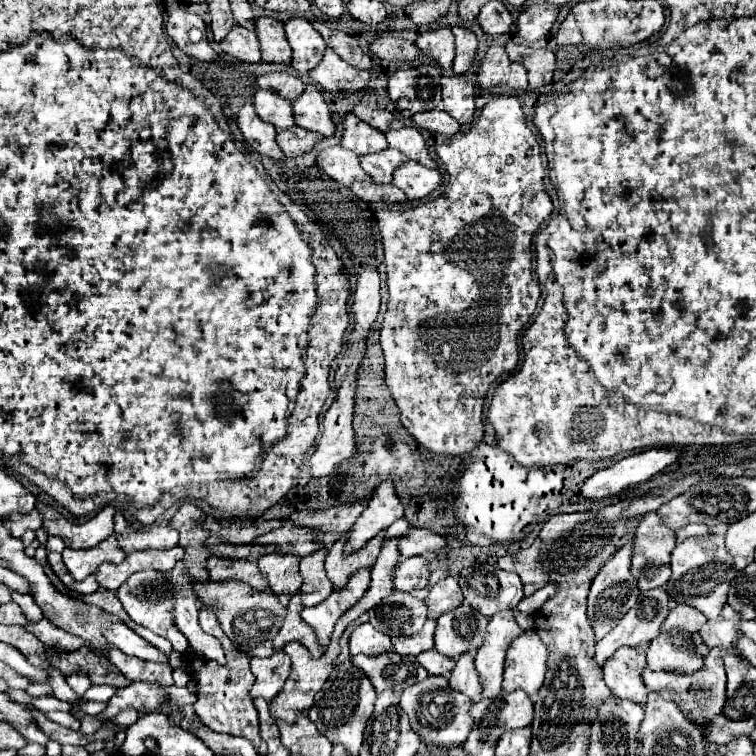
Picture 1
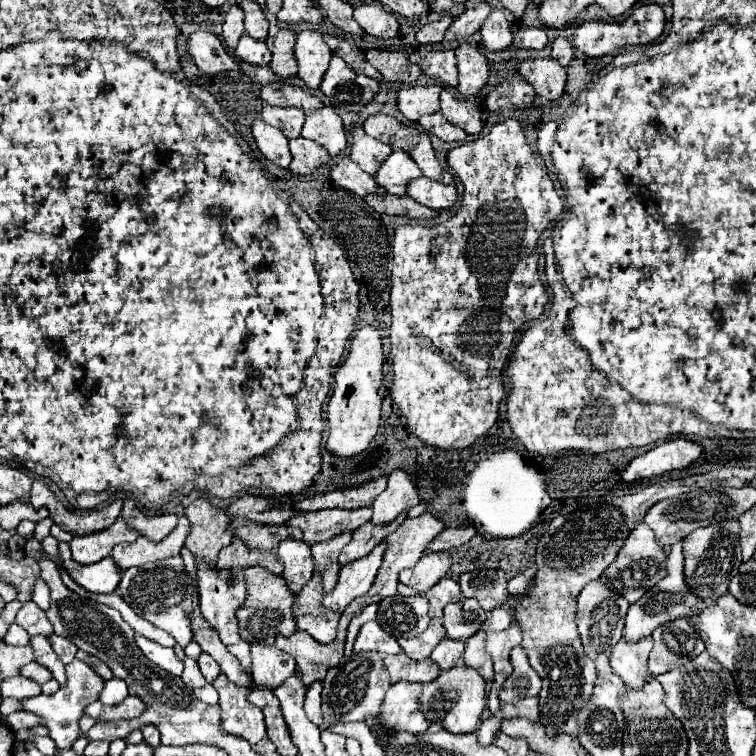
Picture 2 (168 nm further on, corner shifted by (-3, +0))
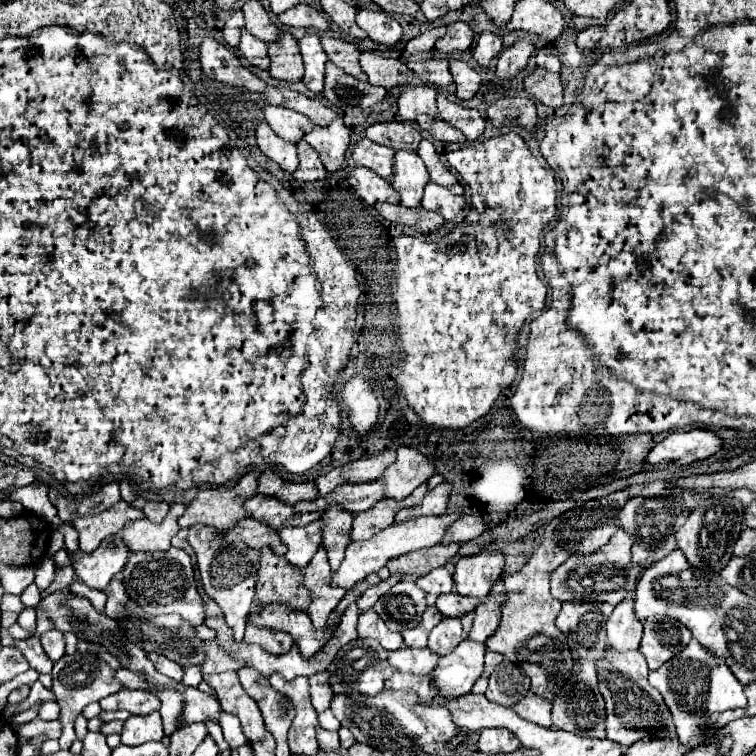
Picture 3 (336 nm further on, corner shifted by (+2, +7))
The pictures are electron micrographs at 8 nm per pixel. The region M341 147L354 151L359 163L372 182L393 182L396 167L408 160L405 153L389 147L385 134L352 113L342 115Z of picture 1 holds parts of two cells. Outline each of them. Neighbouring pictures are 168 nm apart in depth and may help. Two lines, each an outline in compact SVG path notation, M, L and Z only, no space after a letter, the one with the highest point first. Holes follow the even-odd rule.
M353 112L342 116L343 134L340 144L344 149L354 151L357 156L361 156L378 153L389 147L384 133L357 118Z
M386 147L378 153L358 156L359 163L372 182L388 184L393 182L393 172L396 167L408 160L405 153Z

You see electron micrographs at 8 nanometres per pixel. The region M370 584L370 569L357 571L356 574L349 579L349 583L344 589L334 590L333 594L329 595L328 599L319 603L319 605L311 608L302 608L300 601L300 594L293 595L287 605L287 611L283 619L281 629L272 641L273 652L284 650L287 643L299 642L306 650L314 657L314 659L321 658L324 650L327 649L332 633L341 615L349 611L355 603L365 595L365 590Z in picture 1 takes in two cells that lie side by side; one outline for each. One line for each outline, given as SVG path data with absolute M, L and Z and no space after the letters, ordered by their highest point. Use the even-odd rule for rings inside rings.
M370 569L357 571L344 589L334 590L328 599L315 607L302 608L301 619L313 629L322 650L330 643L335 623L365 595L369 584Z
M300 594L293 595L286 608L287 611L281 629L272 641L273 652L284 650L287 643L299 642L299 644L306 647L306 650L314 659L321 658L324 650L319 645L313 629L300 616L302 610Z

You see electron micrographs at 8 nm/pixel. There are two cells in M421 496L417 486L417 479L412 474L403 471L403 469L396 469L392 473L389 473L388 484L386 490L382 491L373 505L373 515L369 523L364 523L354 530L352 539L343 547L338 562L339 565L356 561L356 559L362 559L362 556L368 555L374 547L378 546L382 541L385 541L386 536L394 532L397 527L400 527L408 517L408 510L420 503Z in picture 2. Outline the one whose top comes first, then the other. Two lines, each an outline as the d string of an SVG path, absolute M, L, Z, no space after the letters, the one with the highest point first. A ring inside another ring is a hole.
M396 469L389 473L386 490L382 491L373 505L371 523L383 525L394 521L400 513L408 512L420 503L421 496L417 479L412 474Z
M403 512L390 523L376 525L369 522L358 527L358 529L354 530L350 542L343 547L343 551L341 551L338 558L339 565L342 566L368 555L374 547L385 541L386 536L393 533L397 527L400 527L406 519L409 519L408 514Z

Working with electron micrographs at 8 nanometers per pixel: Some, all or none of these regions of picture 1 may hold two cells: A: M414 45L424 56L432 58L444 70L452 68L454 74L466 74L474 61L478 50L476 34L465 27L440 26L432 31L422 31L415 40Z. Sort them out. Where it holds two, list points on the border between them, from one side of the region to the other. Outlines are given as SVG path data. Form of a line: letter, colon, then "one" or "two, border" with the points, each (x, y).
A: two, border (450, 28), (455, 48), (451, 61), (452, 67)

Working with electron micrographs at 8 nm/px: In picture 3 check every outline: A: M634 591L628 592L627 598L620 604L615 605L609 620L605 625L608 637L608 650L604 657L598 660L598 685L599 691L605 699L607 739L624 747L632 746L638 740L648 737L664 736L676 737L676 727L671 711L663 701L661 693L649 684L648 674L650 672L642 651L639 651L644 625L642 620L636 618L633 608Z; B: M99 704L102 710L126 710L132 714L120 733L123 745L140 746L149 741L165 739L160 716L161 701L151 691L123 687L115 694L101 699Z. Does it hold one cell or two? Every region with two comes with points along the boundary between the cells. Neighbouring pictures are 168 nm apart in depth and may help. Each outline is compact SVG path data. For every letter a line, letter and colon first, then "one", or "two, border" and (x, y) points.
A: two, border (608, 649), (610, 648), (618, 652), (638, 651)
B: two, border (159, 711), (145, 714), (132, 715)

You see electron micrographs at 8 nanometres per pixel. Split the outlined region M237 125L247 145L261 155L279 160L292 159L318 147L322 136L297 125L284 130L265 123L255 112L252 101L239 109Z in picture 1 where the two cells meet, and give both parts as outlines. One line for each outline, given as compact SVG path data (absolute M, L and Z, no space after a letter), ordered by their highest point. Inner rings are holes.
M252 101L245 103L239 109L237 125L247 145L261 155L279 160L284 158L280 147L277 146L277 130L275 126L265 123L255 112Z
M297 125L277 130L276 143L284 158L292 159L318 147L322 136Z

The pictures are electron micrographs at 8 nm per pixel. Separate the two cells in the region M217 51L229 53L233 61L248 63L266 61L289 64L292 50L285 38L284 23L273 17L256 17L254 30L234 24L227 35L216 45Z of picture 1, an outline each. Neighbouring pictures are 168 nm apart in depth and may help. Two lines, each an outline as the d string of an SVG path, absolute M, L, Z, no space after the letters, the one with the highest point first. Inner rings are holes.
M256 17L254 32L259 40L262 61L273 64L289 64L292 50L285 38L284 23L273 17Z
M234 24L233 28L227 35L216 45L217 51L223 54L229 53L233 57L233 61L239 60L248 63L258 63L262 61L260 52L259 40L254 30L240 27L239 24Z

